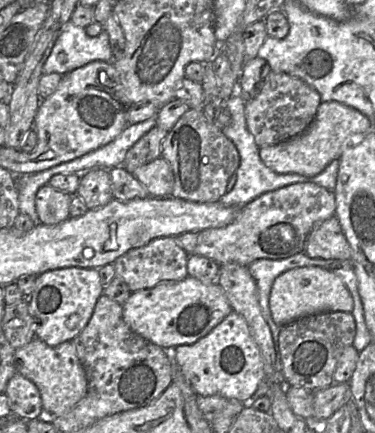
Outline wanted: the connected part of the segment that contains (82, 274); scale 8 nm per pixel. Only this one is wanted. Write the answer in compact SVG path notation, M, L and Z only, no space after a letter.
M69 267L49 270L38 275L34 290L27 297L29 314L35 319L35 337L51 347L72 341L88 324L98 299L103 295L103 289L98 270L95 268Z

